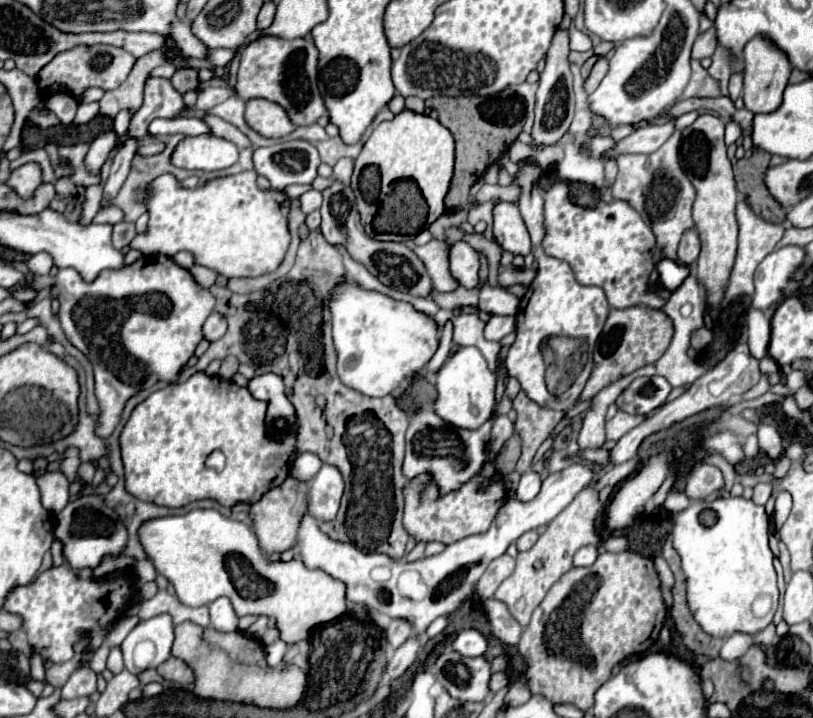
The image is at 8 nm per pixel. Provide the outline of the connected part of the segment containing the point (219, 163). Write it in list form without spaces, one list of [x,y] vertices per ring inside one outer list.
[[[211,132],[199,136],[185,136],[171,154],[171,164],[185,170],[215,172],[237,162],[239,150],[233,142]]]

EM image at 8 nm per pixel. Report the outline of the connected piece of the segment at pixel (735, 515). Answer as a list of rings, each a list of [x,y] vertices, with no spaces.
[[[717,498],[709,502],[695,500],[687,510],[675,516],[671,534],[687,576],[689,608],[707,634],[715,638],[729,638],[735,632],[755,636],[773,622],[779,606],[779,588],[773,552],[769,548],[769,518],[765,514],[765,506],[757,506],[753,500],[745,498]]]

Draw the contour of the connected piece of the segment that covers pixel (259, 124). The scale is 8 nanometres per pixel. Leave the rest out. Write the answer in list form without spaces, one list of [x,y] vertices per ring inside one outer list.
[[[255,98],[247,102],[245,110],[247,124],[265,138],[281,138],[295,130],[295,124],[289,120],[287,112],[275,102]]]

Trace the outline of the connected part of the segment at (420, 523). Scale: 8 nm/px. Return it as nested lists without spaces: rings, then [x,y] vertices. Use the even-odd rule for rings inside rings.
[[[421,474],[421,478],[413,478],[413,482],[407,482],[405,486],[405,528],[415,540],[437,540],[443,544],[453,544],[461,538],[467,538],[471,534],[483,534],[489,530],[497,510],[505,502],[505,486],[501,478],[493,478],[491,484],[481,492],[481,476],[475,476],[469,480],[461,490],[455,490],[453,494],[439,496],[437,486],[433,486],[431,478],[427,474]]]

